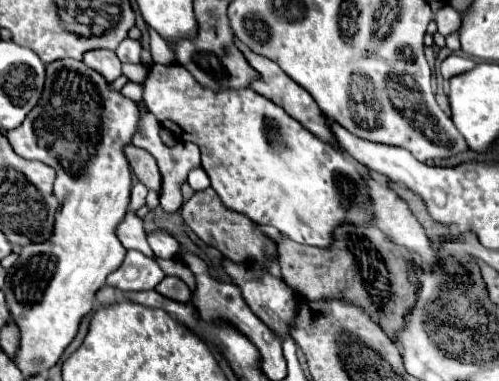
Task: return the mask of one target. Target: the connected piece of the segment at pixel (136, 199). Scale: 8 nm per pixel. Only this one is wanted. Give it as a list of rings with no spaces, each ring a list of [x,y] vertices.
[[[135,182],[131,188],[131,210],[139,210],[141,206],[145,206],[145,196],[147,188],[141,182]]]

